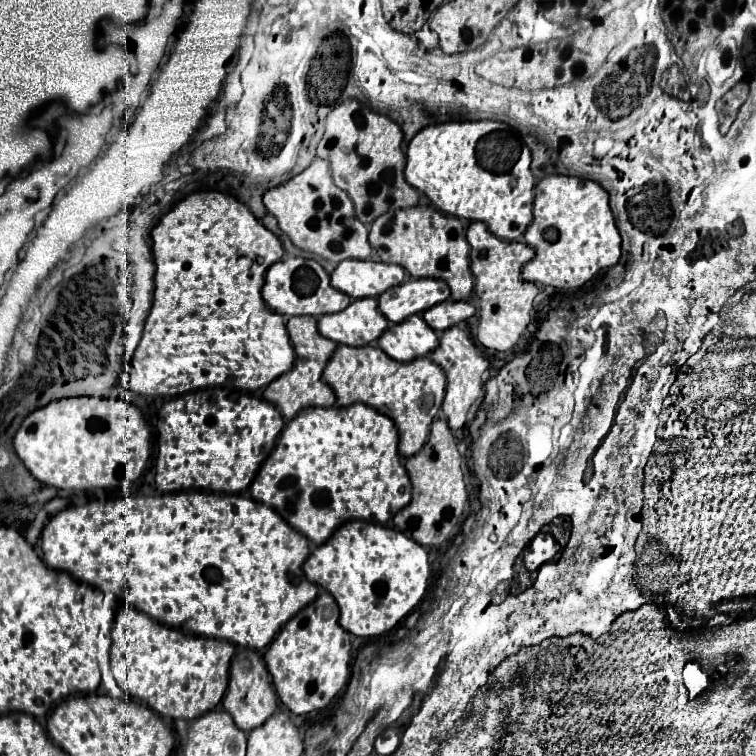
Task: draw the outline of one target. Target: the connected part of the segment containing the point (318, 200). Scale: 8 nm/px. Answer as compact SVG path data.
M316 159L288 183L266 191L264 205L268 213L278 219L280 229L302 251L320 255L332 263L342 263L344 259L368 259L372 255L368 227L358 221L350 197L334 185L328 163L322 159Z

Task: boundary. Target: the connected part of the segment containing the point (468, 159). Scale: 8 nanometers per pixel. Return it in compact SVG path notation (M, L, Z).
M462 121L424 127L406 151L406 181L446 215L480 221L504 241L516 241L532 223L532 153L516 129L500 121Z

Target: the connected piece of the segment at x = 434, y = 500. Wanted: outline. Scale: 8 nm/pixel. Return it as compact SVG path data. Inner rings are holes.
M438 419L432 425L432 433L426 445L416 455L408 457L404 465L410 475L414 493L410 505L396 513L392 521L402 533L414 537L414 541L418 541L420 545L440 545L452 535L454 527L460 527L462 513L468 501L468 491L460 469L462 457L458 451L458 443L444 419Z

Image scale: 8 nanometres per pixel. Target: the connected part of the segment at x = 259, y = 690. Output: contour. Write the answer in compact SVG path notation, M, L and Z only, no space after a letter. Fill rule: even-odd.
M240 649L234 655L232 667L230 667L230 683L226 689L226 695L222 699L222 707L232 715L238 729L250 733L252 729L266 723L266 719L278 709L278 697L272 685L272 677L268 675L266 661L260 651L254 649Z

